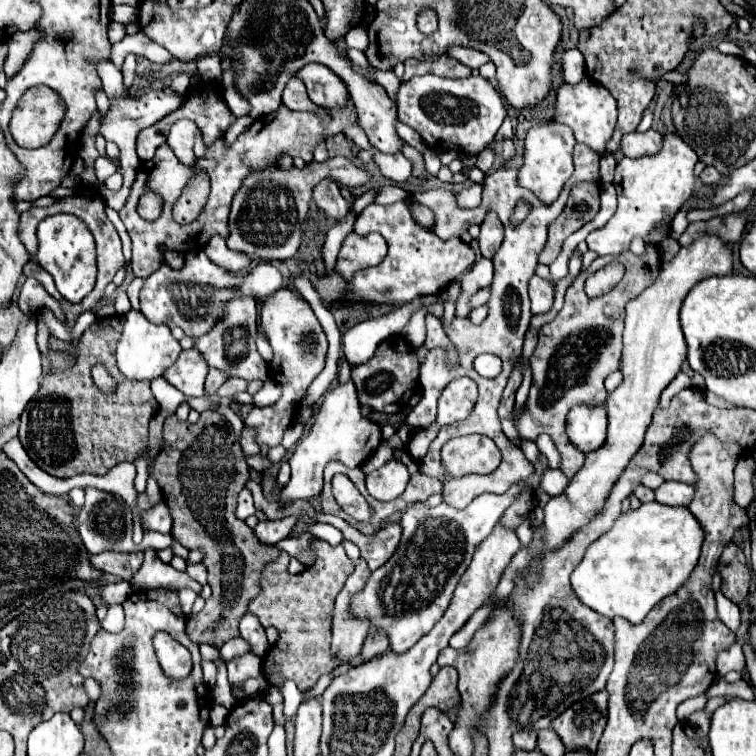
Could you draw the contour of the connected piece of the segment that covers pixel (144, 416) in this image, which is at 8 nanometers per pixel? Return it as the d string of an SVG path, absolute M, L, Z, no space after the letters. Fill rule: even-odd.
M101 318L83 332L77 342L63 342L49 338L49 346L55 352L67 352L75 362L61 372L47 372L37 396L25 406L21 414L19 440L29 458L45 472L57 478L69 478L75 474L105 476L121 462L133 462L147 448L147 426L159 410L155 396L151 394L147 380L125 378L115 364L115 346L121 338L123 318ZM97 362L105 366L111 378L117 382L113 394L101 394L89 376L89 368Z

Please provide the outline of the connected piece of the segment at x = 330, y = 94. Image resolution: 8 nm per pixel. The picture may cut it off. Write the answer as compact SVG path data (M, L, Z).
M307 64L297 72L297 76L303 78L309 98L319 106L329 110L345 110L345 106L353 102L345 82L341 82L341 78L337 78L337 74L333 74L327 66Z

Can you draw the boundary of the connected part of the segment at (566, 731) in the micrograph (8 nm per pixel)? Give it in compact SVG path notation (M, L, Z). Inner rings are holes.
M597 692L585 702L575 702L559 718L553 720L551 728L561 736L567 750L585 748L595 754L599 738L607 724L607 692Z

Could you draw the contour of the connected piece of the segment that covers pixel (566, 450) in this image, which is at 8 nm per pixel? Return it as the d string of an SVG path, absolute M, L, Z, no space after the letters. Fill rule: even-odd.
M659 240L647 242L647 252L643 256L623 252L619 256L601 256L593 260L591 266L583 270L577 276L577 280L567 288L565 306L557 314L557 318L539 330L539 342L531 356L533 384L531 384L529 398L515 420L515 426L521 438L525 440L535 440L541 432L547 432L561 454L561 472L569 480L577 474L577 470L581 470L585 462L585 454L581 454L569 442L565 434L565 418L573 406L579 406L579 404L599 406L605 402L607 390L603 386L603 380L611 372L621 368L621 352L623 352L621 334L623 334L623 320L625 320L625 304L637 298L641 290L651 286L659 274L661 258L657 254L657 248L659 248L657 242ZM613 260L619 260L625 266L623 280L611 292L599 298L589 298L583 292L583 284L587 276Z

